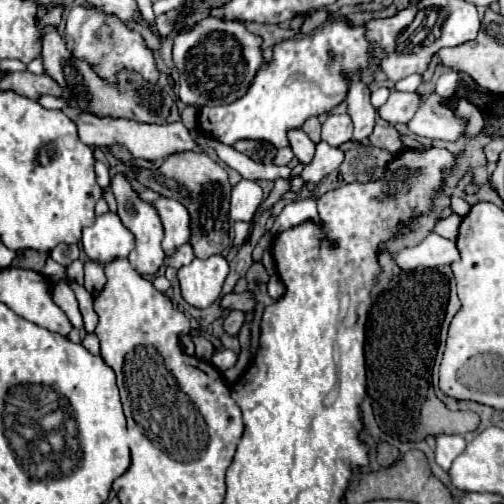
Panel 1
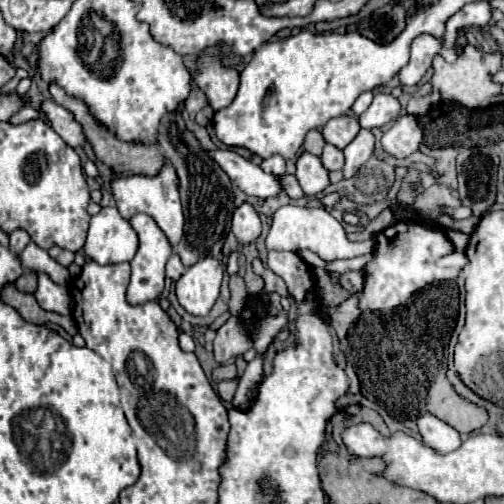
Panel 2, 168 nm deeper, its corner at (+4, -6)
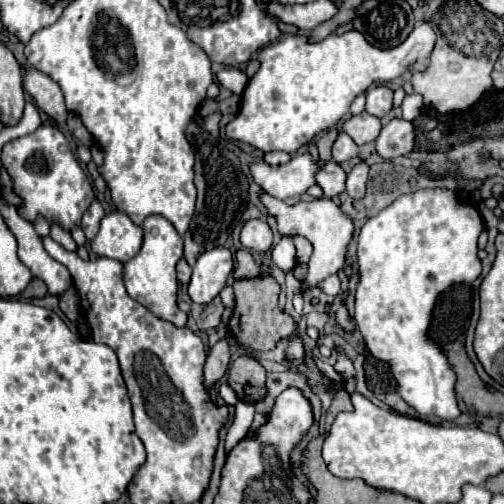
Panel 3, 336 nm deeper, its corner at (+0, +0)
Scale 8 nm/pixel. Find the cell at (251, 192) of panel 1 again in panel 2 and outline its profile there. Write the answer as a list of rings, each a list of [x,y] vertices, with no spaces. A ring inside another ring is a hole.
[[[243,202],[241,206],[235,208],[233,220],[231,220],[231,232],[235,234],[241,246],[247,246],[259,238],[261,220],[249,202]]]

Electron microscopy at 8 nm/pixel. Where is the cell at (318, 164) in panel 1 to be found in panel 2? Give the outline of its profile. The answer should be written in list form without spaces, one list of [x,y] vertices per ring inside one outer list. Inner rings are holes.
[[[325,144],[323,154],[321,154],[321,162],[323,162],[323,166],[325,166],[329,172],[333,172],[333,170],[343,170],[343,164],[345,164],[343,152],[341,152],[339,148],[331,146],[331,144]]]

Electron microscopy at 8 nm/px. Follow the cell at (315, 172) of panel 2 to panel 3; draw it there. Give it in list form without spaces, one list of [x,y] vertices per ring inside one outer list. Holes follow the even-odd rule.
[[[333,160],[323,162],[325,168],[321,168],[321,172],[317,174],[317,184],[323,188],[327,198],[333,198],[341,192],[345,192],[345,180],[347,174],[339,164],[333,164]]]

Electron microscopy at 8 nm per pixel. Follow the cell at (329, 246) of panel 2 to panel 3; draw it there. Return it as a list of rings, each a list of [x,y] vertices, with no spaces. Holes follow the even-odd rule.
[[[261,192],[259,200],[267,208],[267,212],[271,216],[275,216],[281,236],[301,234],[313,244],[313,256],[309,260],[309,274],[307,274],[305,282],[315,284],[331,274],[337,274],[343,268],[347,248],[351,242],[351,234],[353,234],[353,224],[351,224],[351,218],[347,218],[329,198],[321,198],[321,200],[313,200],[313,202],[299,202],[295,206],[289,206],[283,200],[277,200],[271,194]]]

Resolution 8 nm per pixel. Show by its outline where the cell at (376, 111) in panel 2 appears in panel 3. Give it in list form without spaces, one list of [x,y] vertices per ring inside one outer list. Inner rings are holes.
[[[373,86],[367,90],[367,112],[383,118],[389,110],[391,110],[391,102],[393,102],[393,90],[387,86]]]

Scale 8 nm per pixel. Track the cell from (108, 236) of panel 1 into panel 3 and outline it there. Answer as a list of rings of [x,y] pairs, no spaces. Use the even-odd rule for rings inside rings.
[[[109,212],[101,220],[101,228],[91,242],[91,250],[97,256],[113,258],[119,262],[129,262],[143,244],[143,230],[141,226],[135,226],[129,216],[123,212]]]

